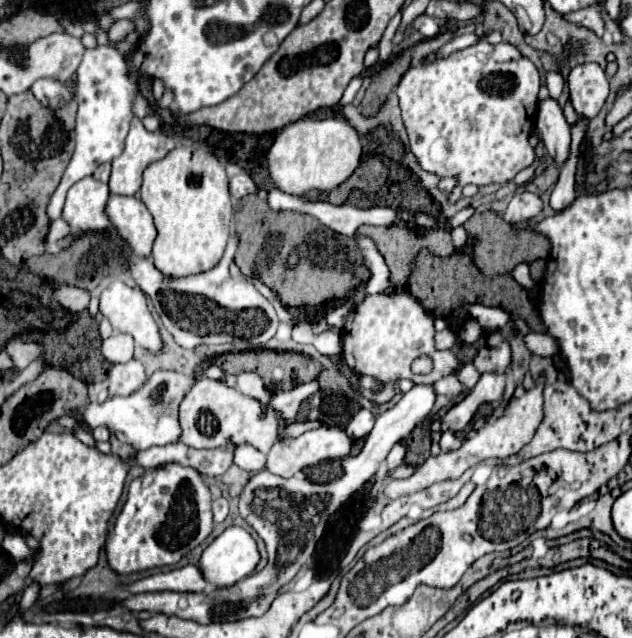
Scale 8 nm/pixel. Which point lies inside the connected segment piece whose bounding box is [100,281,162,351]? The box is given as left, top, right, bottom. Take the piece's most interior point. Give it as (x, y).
(125, 307)

